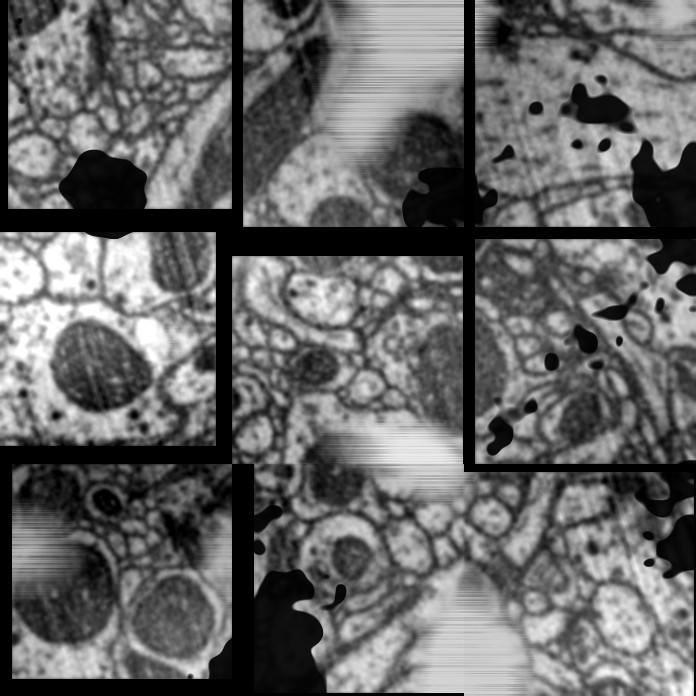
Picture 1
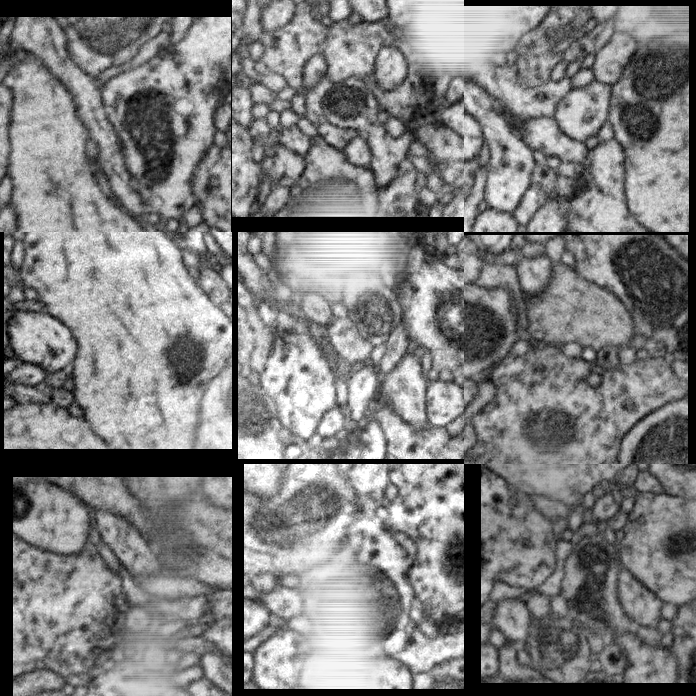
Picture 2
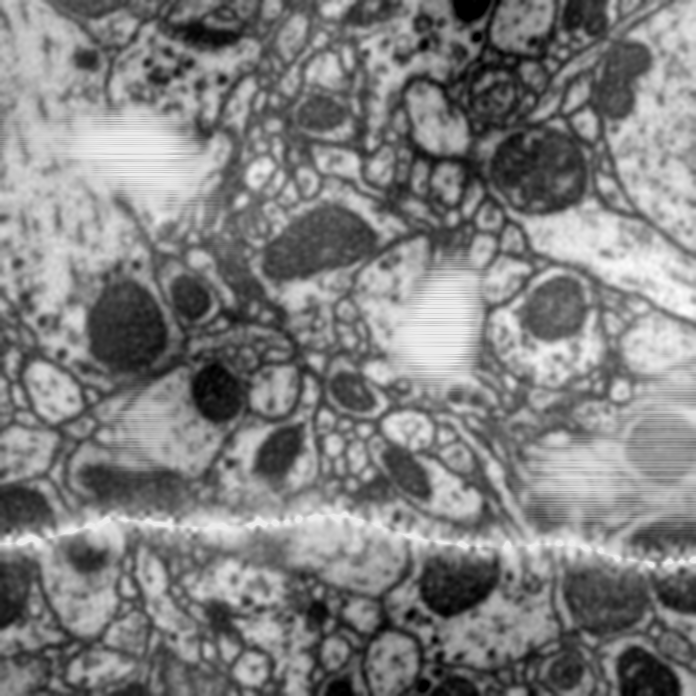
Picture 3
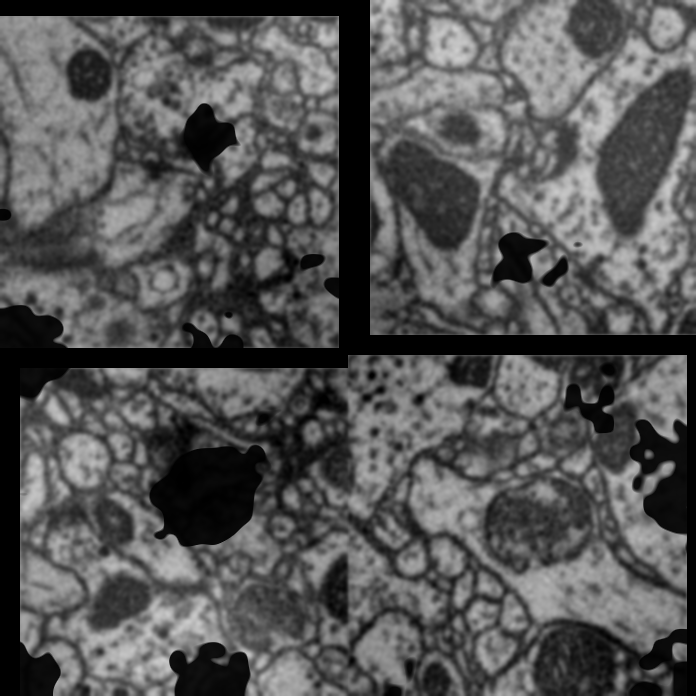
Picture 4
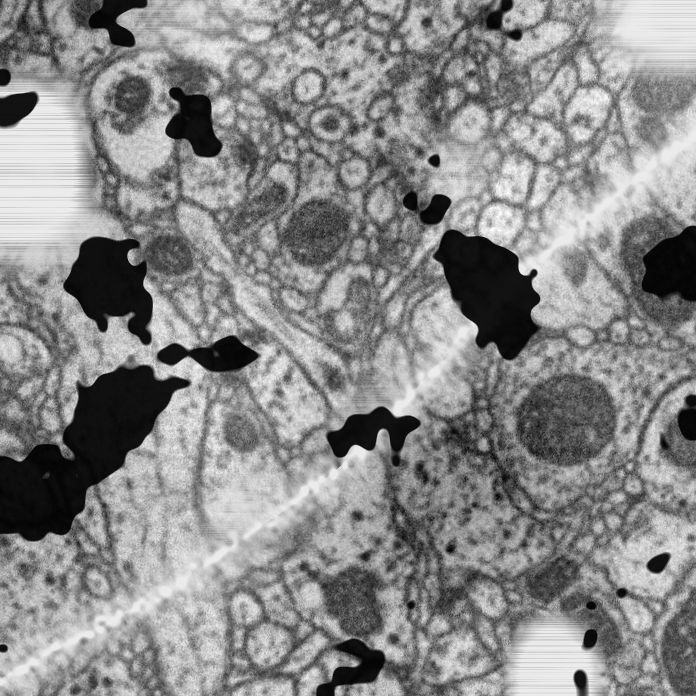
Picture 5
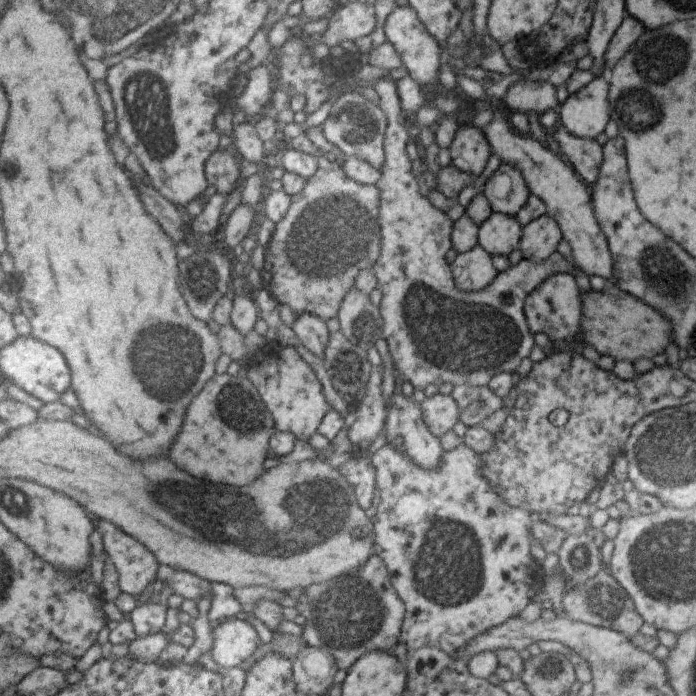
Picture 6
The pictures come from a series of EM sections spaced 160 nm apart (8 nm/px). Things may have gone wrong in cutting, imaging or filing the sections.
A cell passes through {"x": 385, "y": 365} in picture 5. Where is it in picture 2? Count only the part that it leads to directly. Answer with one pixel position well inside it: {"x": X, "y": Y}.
{"x": 404, "y": 388}

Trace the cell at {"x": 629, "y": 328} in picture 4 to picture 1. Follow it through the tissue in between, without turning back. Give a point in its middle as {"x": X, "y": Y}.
{"x": 87, "y": 140}

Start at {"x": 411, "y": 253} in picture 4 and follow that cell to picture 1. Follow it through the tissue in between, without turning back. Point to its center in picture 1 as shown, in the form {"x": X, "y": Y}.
{"x": 255, "y": 18}

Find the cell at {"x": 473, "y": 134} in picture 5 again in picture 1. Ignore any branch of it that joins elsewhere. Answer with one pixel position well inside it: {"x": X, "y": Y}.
{"x": 493, "y": 517}

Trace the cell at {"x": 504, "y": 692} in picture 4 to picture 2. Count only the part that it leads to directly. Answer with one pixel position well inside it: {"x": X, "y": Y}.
{"x": 533, "y": 273}

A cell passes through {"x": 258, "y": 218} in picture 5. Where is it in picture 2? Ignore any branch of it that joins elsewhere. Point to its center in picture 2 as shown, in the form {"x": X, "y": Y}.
{"x": 288, "y": 166}

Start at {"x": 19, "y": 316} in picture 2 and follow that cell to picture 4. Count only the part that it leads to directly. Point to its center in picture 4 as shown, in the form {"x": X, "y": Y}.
{"x": 448, "y": 44}

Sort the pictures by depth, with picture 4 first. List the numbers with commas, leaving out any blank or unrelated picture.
4, 3, 1, 6, 2, 5

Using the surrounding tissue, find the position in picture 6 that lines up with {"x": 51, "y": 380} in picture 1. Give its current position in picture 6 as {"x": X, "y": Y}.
{"x": 473, "y": 605}

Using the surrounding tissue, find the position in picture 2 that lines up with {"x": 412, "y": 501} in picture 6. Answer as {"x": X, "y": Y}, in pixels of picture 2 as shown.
{"x": 424, "y": 493}

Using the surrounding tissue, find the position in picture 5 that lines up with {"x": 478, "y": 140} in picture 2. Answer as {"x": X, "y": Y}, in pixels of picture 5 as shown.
{"x": 477, "y": 140}

